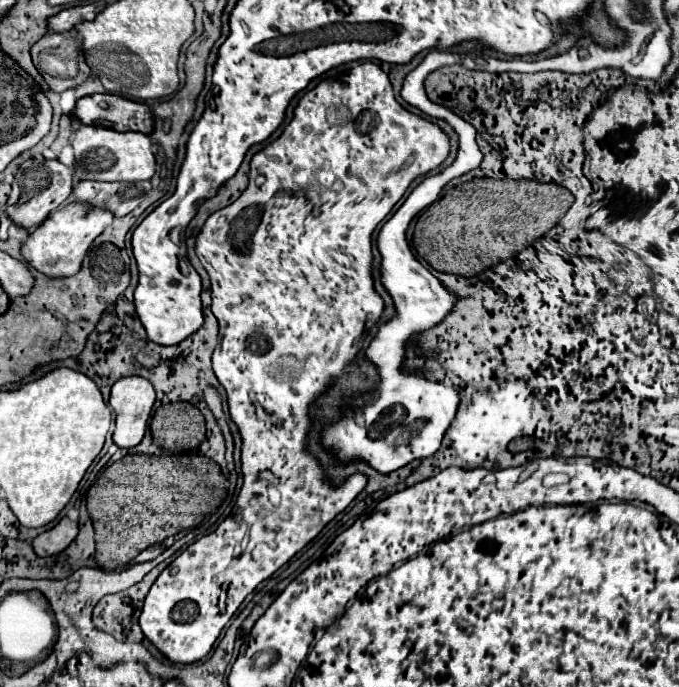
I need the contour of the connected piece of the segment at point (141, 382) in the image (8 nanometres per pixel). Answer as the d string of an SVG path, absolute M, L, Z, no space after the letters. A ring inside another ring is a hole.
M123 377L113 385L109 403L117 415L113 433L115 445L123 449L139 445L155 403L153 385L143 377Z

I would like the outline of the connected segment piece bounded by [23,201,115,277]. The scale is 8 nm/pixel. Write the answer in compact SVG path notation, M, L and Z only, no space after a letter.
M67 203L65 207L57 209L45 225L39 225L23 243L23 255L27 257L29 265L37 271L49 275L49 277L69 277L79 271L81 261L89 249L89 245L95 241L95 237L105 231L115 215L107 209L91 207L89 203Z

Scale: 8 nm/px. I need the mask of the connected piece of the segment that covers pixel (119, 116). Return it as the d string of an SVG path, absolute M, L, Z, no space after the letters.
M111 93L83 97L75 107L75 115L85 125L99 125L117 131L153 133L155 127L153 113L145 103L129 101Z

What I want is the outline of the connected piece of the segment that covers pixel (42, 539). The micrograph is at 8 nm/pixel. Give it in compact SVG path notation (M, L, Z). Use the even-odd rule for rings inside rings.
M63 517L53 529L41 533L33 541L33 549L39 557L57 555L71 545L71 541L77 537L77 533L79 533L79 525L75 521L71 521L69 517Z

